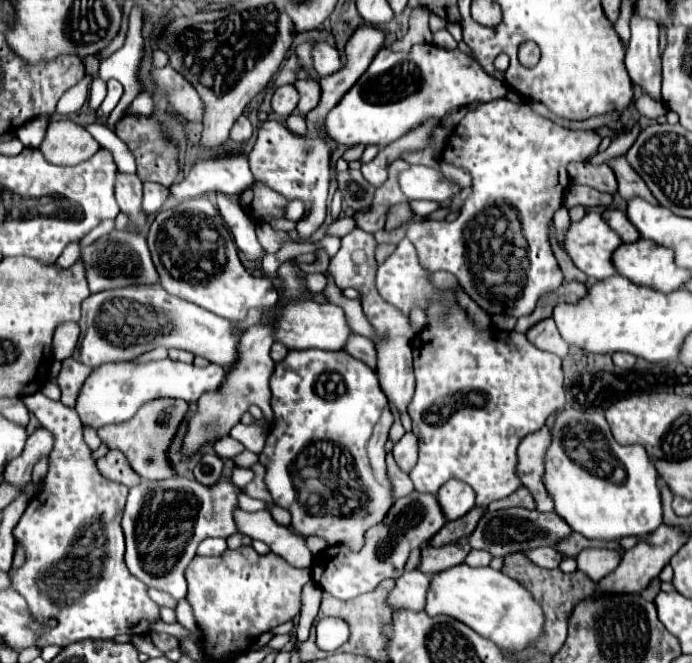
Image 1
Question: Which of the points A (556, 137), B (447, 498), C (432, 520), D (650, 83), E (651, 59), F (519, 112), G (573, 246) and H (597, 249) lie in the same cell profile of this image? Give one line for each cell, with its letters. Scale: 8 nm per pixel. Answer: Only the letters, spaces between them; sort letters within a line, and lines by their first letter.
A F
B
C
D E
G H

